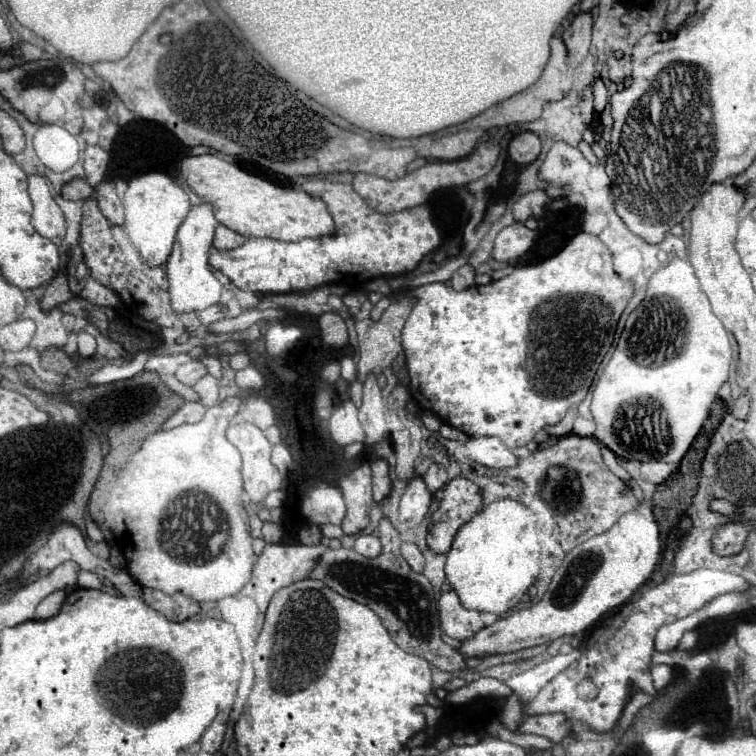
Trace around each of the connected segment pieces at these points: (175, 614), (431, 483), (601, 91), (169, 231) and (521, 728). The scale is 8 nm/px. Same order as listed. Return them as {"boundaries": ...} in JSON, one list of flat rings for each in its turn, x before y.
{"boundaries":[[[143,588,143,602,171,622,185,622,201,610,199,604,185,594,165,594,153,588]],[[431,464,429,466,429,472,425,474,425,484,427,484,427,488,431,490,431,492,437,492,439,488,443,488,445,484,447,484,447,472,445,472,445,468,441,468,439,464]],[[595,80,593,84,593,92,595,92,595,110,601,114,607,106,607,88,601,80]],[[147,172,129,180,129,188,123,198,123,208,125,208,123,230,139,250,143,262,149,266,163,266,171,254,177,226,191,208,187,192,167,174]],[[537,714,523,718,523,722,517,726,517,732,537,734,549,738,551,742,559,742,571,734,571,722,563,714]]]}

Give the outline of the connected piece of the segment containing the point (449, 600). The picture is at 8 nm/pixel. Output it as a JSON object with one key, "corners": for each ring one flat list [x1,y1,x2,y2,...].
{"corners":[[453,590,445,592,439,600,439,620,441,620,441,630,455,640,467,640,481,628,485,628,481,614,477,610,463,608,457,592]]}

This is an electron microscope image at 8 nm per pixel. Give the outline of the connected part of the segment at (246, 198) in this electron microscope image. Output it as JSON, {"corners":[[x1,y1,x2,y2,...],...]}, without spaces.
{"corners":[[213,154,183,158,181,174,189,188,201,200,213,204,215,218,237,234,273,238,283,242,335,234,335,222,325,202,307,194,299,186,277,184,239,167,236,163,225,162]]}

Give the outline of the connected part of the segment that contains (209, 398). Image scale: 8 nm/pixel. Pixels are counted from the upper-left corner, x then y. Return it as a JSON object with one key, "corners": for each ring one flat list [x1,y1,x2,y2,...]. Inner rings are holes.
{"corners":[[211,374,203,376,193,388,201,396,201,404,203,406,213,406,219,400,219,382]]}

